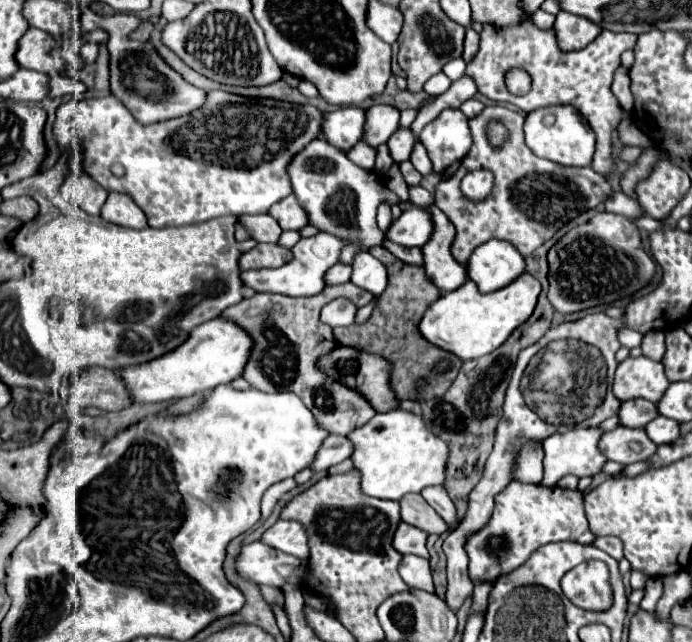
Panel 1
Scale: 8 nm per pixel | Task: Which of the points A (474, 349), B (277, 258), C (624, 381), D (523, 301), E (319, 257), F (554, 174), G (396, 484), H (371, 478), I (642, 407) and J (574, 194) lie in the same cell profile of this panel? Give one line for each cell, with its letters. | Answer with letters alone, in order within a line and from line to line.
A D
B
C
E
F J
G H
I

